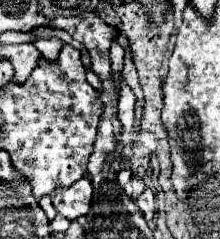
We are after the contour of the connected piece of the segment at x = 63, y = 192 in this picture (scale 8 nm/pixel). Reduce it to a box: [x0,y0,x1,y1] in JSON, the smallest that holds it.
[52,178,92,220]

